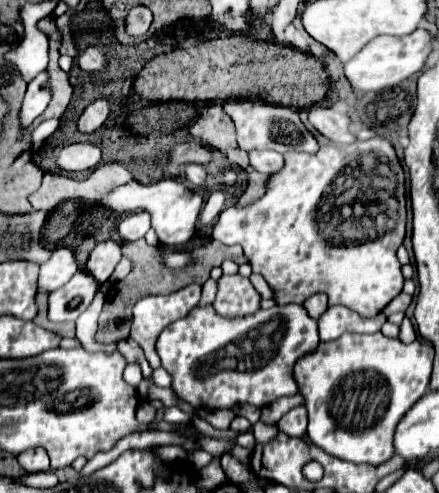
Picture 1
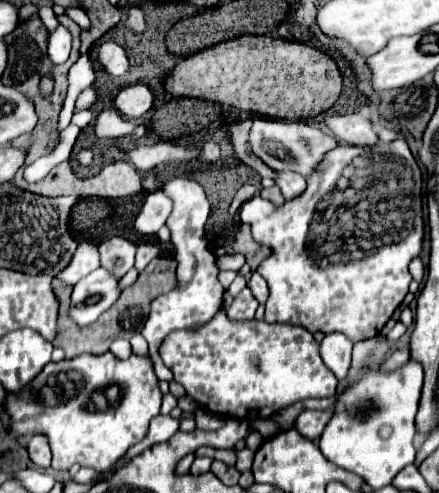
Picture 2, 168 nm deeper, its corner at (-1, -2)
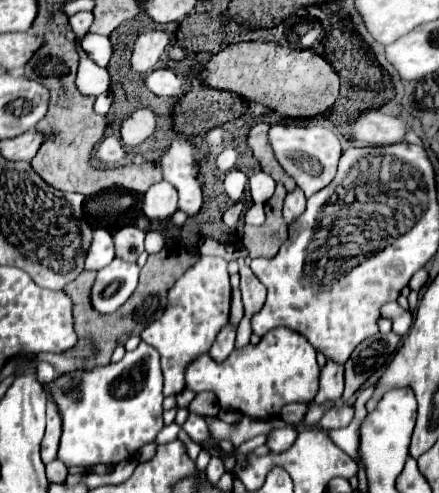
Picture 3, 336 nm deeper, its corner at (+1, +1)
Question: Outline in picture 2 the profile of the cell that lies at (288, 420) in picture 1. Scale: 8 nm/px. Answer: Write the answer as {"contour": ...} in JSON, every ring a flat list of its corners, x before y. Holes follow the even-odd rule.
{"contour":[[306,409,298,415,294,429,298,429,298,433,310,441,318,441,318,437,322,435,322,429,326,425,326,421,330,419,330,411,314,411,314,409]]}

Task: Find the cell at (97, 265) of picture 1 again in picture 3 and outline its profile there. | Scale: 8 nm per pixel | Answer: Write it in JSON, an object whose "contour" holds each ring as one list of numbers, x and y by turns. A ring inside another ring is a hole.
{"contour":[[124,226,114,234,116,242,116,256,124,258,126,262,136,262,138,256,144,252,144,236,146,232,138,226]]}

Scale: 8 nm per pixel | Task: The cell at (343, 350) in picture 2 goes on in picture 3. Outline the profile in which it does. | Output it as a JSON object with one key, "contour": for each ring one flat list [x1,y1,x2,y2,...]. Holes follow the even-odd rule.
{"contour":[[328,362,320,374,320,388,316,392,314,402,316,404,336,402,342,398,342,390,344,390,344,368,336,366,334,362]]}

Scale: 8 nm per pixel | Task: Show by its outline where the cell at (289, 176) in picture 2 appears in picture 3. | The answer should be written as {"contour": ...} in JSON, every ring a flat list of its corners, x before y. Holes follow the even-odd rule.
{"contour":[[296,188,294,192,288,192,288,196,284,200,284,222,290,226,304,210,306,210,304,192,300,188]]}

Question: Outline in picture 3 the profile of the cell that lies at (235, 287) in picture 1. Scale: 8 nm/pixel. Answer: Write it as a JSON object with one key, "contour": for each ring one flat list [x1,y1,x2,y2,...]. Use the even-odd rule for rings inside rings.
{"contour":[[230,324,218,334,212,350,210,350,210,358,214,358,214,362,224,362,230,352,234,350,234,338,236,338,236,328,232,328]]}

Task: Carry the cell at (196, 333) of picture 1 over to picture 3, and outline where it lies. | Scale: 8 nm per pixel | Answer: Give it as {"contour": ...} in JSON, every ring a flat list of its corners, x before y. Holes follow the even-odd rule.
{"contour":[[276,328,268,332,258,346,248,344,242,350,234,350,226,362,216,364,208,354,204,358,198,358,188,366,188,376,186,376,186,386,194,392,204,392,212,390,218,396,218,404,222,408,234,408,242,412,244,416,250,418,276,418,278,412,292,402,312,402,316,396,316,386,318,386,318,376,320,368,316,364,316,350,312,350,310,342,306,338,300,338,300,334,292,334,288,328]]}

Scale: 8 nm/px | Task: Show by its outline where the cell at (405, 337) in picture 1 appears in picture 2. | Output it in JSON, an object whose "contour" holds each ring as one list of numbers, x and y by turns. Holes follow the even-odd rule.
{"contour":[[397,349,382,364,382,371,394,371,410,359,410,349]]}

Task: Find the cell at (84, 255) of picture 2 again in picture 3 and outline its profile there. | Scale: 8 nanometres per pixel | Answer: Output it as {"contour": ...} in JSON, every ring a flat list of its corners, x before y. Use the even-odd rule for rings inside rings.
{"contour":[[96,228,92,246,86,256,86,270,100,270,108,266,116,258,114,254,114,238,112,232,106,228]]}

